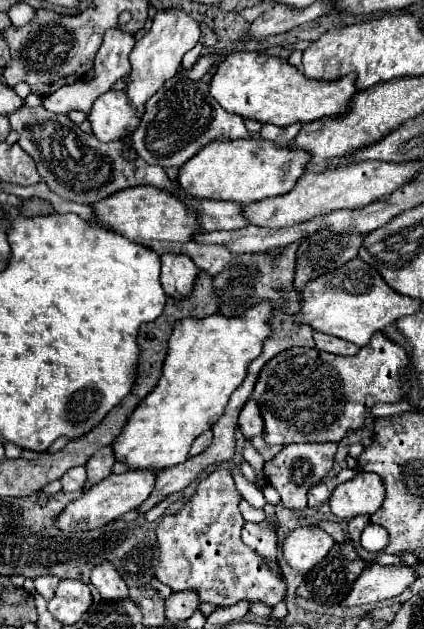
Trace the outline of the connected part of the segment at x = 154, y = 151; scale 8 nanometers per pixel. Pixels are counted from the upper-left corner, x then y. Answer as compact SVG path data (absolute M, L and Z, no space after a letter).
M176 75L148 99L140 127L134 131L132 141L138 155L148 165L182 167L188 159L196 155L196 151L200 151L210 141L248 137L250 133L244 127L244 119L222 109L218 101L210 95L206 81L192 81Z

